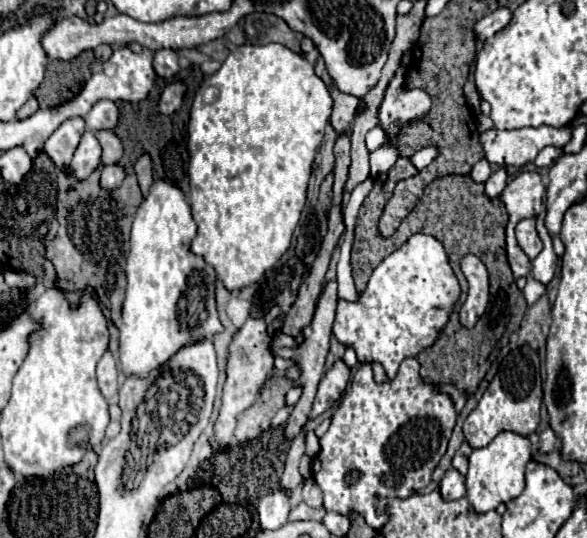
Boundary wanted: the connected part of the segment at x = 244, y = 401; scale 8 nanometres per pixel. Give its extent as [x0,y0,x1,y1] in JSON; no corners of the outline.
[214,307,280,443]

